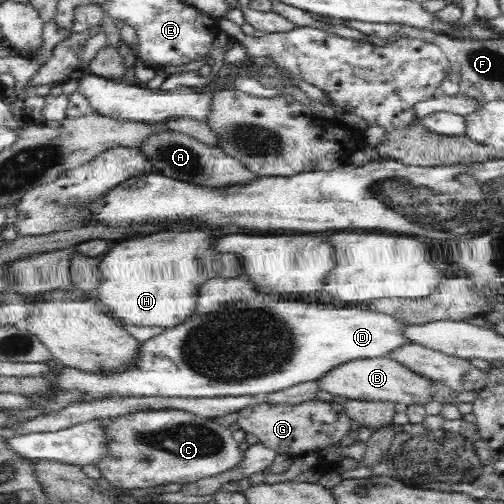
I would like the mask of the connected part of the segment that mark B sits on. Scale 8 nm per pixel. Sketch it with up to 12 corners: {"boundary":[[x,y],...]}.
{"boundary":[[388,356],[345,362],[315,383],[348,400],[454,405],[458,393]]}

